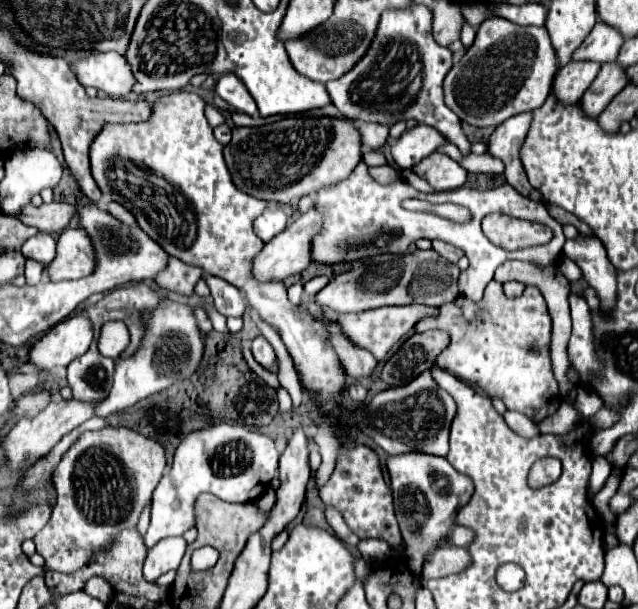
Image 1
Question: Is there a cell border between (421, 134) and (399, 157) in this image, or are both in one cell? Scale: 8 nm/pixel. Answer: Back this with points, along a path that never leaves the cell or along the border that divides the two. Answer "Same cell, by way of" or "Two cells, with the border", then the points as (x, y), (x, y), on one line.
Same cell, by way of (407, 143)

